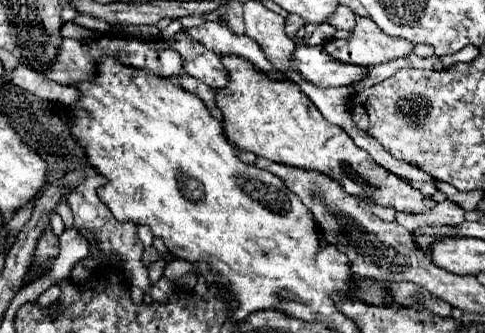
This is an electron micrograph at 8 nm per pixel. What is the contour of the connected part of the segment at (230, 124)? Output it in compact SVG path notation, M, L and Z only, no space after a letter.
M234 55L222 57L222 63L228 69L230 83L224 89L216 89L216 101L224 115L224 133L234 147L274 163L320 171L336 179L346 193L368 197L396 211L430 211L430 207L436 205L434 197L424 195L406 179L380 167L368 151L354 145L352 137L348 137L342 127L328 123L296 83L288 79L274 81L246 59Z

